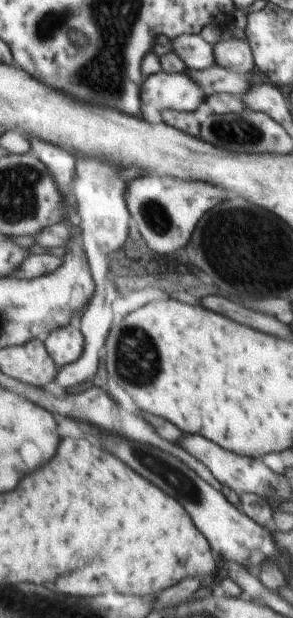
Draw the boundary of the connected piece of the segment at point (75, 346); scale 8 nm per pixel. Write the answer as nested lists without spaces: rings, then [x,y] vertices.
[[[78,323],[53,330],[44,340],[49,356],[59,369],[75,362],[83,352],[84,336]]]

